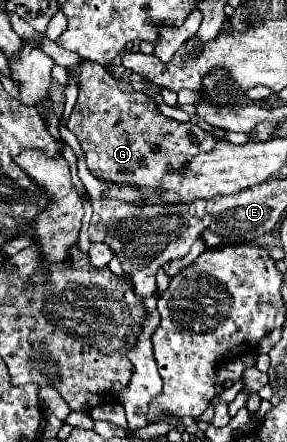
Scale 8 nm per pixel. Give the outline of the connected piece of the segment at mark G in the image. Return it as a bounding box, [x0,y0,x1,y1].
[68,60,216,188]

